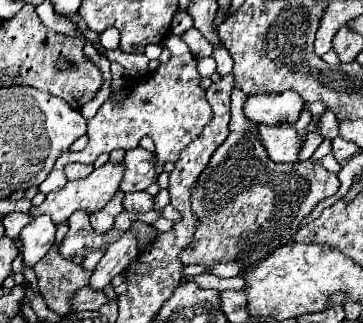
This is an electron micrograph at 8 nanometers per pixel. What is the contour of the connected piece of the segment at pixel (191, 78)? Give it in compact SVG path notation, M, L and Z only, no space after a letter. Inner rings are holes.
M186 52L182 56L172 56L166 64L152 74L140 76L134 82L130 80L122 90L114 90L110 98L100 106L94 118L88 120L88 146L82 152L66 152L56 162L56 170L62 170L66 164L82 162L94 164L100 154L110 154L112 150L132 150L140 146L144 136L150 136L155 144L156 174L162 174L162 162L175 163L181 151L200 132L206 122L212 118L212 108L200 90L200 74L196 70L196 58ZM132 86L136 86L132 90Z

